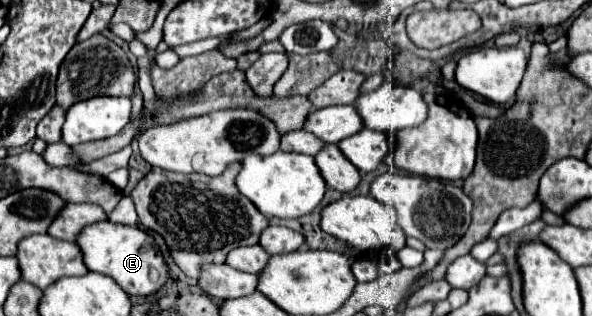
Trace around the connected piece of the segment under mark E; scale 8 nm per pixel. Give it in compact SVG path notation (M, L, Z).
M98 221L84 227L74 243L82 249L82 263L88 271L112 277L128 295L152 295L168 279L166 261L154 247L154 239L138 227Z

